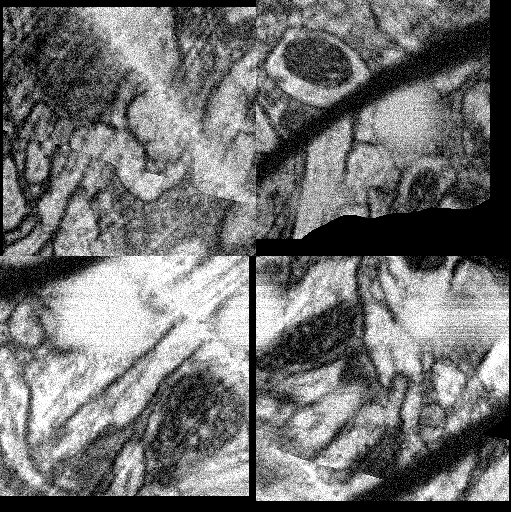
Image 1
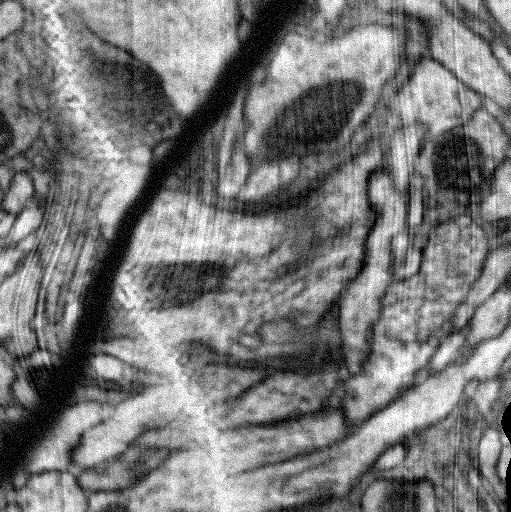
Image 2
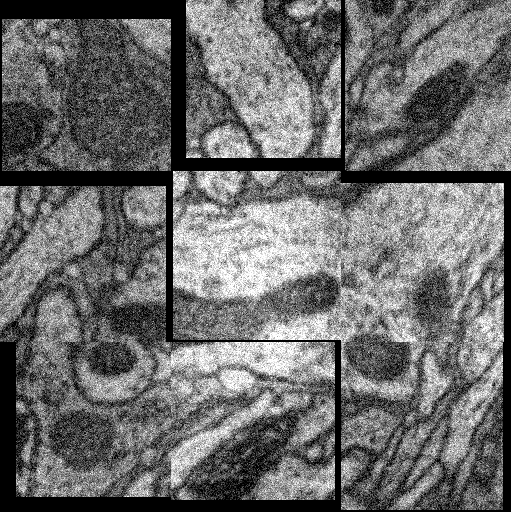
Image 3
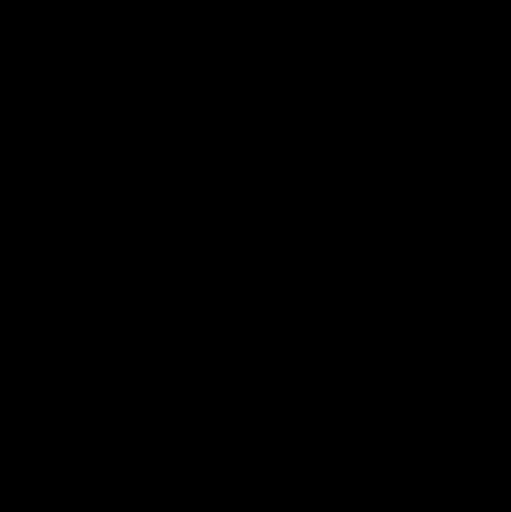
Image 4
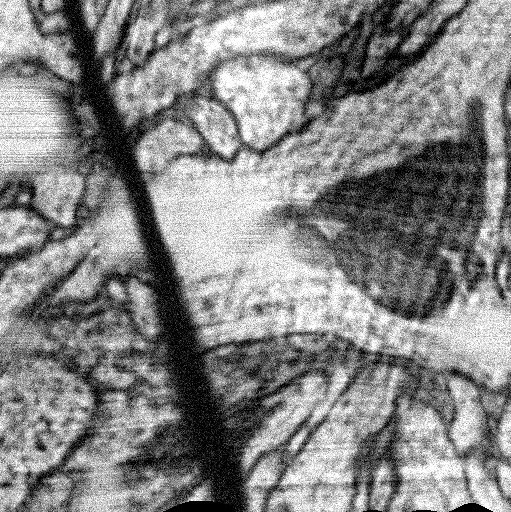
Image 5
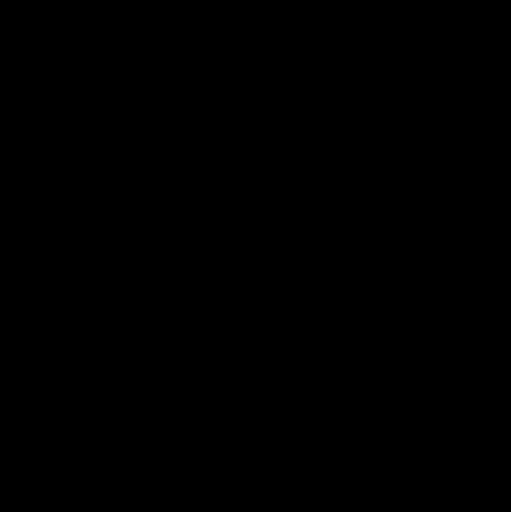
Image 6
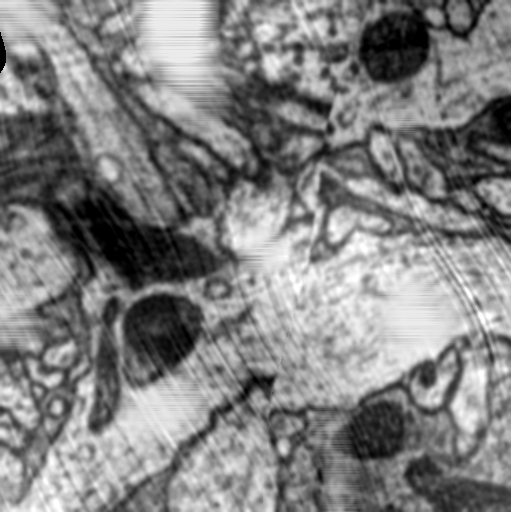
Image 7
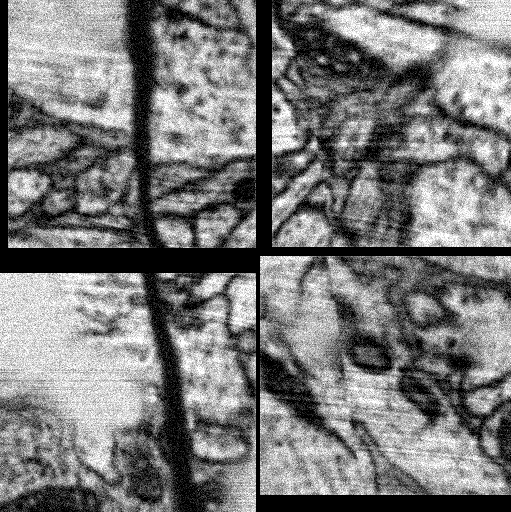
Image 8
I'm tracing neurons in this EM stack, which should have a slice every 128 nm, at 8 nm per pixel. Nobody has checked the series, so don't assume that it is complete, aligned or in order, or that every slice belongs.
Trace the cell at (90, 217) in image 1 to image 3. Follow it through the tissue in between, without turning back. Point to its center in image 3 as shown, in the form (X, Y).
(57, 337)

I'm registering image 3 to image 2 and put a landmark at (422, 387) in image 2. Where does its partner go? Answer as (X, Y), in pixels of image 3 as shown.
(493, 397)

